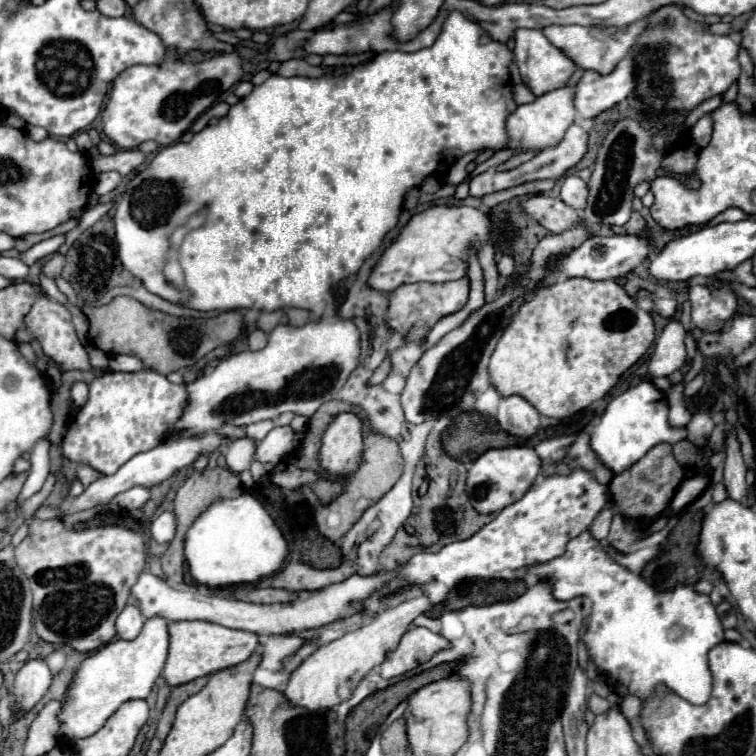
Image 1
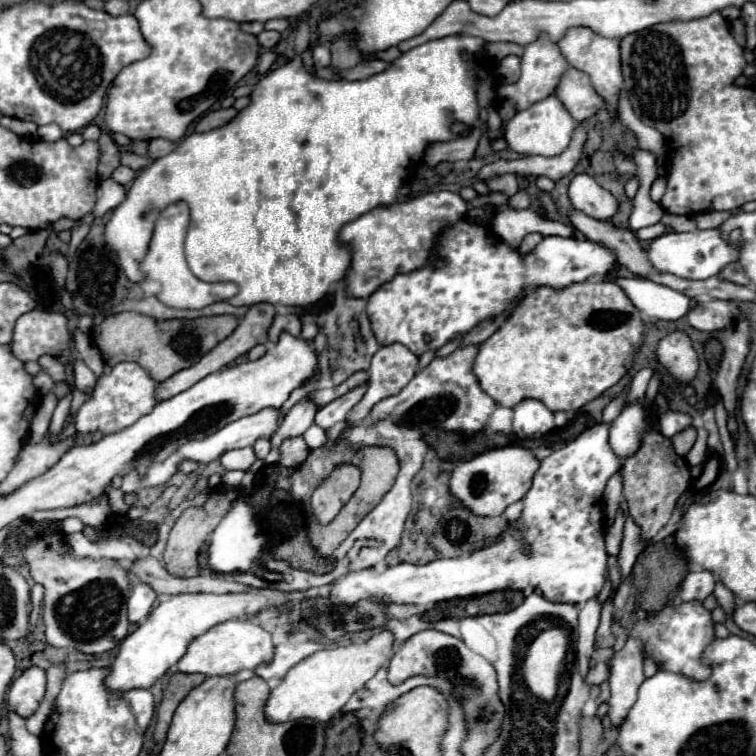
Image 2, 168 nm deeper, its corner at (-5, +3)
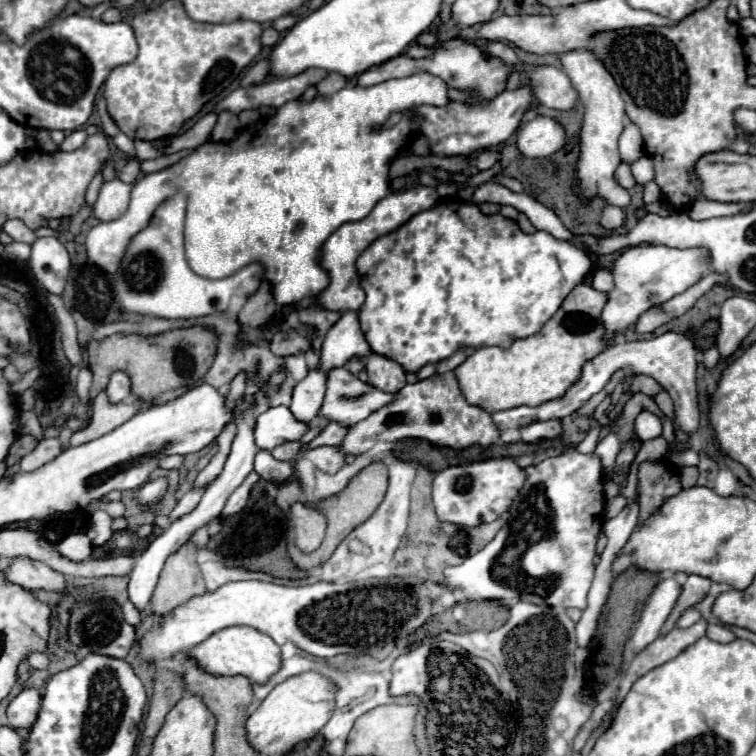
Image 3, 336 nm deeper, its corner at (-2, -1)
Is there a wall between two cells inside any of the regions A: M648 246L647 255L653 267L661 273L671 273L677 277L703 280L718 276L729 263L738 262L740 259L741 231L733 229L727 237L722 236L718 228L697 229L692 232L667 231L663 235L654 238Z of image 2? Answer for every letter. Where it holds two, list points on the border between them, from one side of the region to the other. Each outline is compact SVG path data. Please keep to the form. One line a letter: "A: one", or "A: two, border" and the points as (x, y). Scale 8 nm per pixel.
A: one

